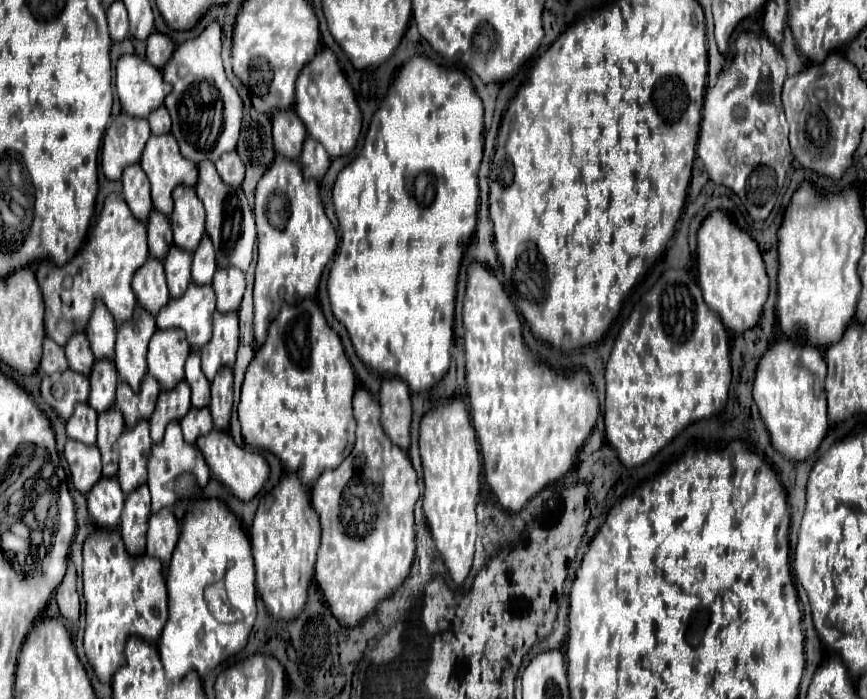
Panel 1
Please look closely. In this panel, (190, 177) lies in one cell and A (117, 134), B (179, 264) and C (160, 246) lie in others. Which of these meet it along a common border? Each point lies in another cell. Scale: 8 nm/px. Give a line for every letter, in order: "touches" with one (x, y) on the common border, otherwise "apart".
A: touches (143, 148)
B: apart
C: touches (161, 212)

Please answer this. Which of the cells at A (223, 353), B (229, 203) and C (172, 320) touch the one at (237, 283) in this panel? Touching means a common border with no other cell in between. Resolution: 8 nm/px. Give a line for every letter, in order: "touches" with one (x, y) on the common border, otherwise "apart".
A: touches (225, 312)
B: touches (232, 267)
C: touches (215, 295)

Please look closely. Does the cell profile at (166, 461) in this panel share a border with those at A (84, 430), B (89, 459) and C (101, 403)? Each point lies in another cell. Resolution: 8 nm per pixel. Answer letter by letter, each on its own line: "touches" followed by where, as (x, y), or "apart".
A: apart
B: apart
C: apart

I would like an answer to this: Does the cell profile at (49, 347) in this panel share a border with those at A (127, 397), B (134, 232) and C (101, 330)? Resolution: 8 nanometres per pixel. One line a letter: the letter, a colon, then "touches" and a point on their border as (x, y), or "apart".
A: apart
B: touches (54, 341)
C: apart

